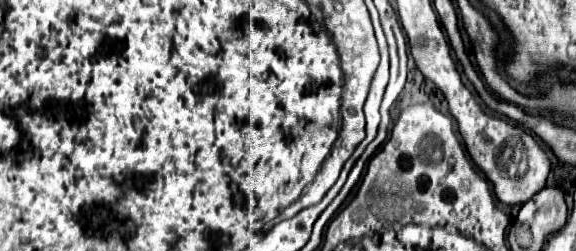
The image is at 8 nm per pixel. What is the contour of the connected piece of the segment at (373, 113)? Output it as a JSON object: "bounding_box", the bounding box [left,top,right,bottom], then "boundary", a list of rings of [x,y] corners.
{"bounding_box":[365,20,389,138],"boundary":[[[373,20],[373,28],[375,28],[375,36],[379,42],[379,52],[381,52],[381,64],[375,72],[367,102],[365,102],[365,118],[367,118],[367,138],[373,138],[377,134],[381,116],[379,116],[379,106],[383,100],[383,92],[389,80],[389,54],[387,54],[387,40],[383,34],[383,28],[379,24],[379,20]]]}

